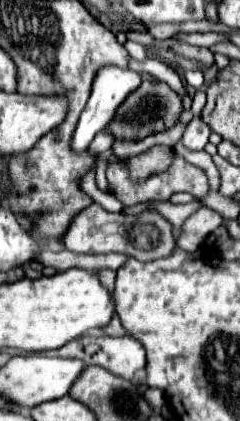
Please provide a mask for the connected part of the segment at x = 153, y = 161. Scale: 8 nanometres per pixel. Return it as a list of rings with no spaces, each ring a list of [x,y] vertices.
[[[156,145],[156,147],[152,147],[152,149],[136,155],[136,157],[130,157],[126,169],[130,173],[130,179],[134,183],[140,183],[152,175],[164,173],[172,165],[172,159],[174,159],[172,147]]]

